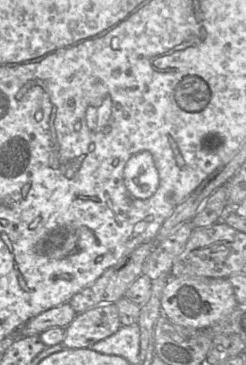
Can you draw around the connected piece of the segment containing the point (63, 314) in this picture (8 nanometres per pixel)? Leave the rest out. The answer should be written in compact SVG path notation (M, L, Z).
M69 302L51 308L24 323L16 331L17 338L39 336L40 333L54 327L66 328L76 315Z

